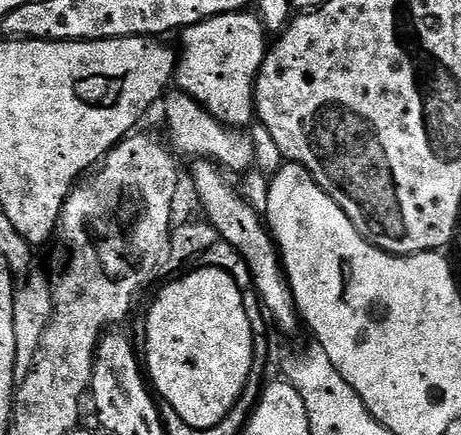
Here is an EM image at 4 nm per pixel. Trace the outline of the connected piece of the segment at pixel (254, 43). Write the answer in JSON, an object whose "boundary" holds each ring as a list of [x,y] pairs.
{"boundary":[[[253,11],[228,12],[212,19],[203,20],[200,24],[183,29],[182,50],[177,59],[174,82],[180,86],[179,91],[191,96],[193,100],[203,105],[216,120],[220,120],[225,127],[237,130],[246,128],[255,119],[255,82],[264,59],[267,56],[268,33],[264,29],[259,15]]]}

